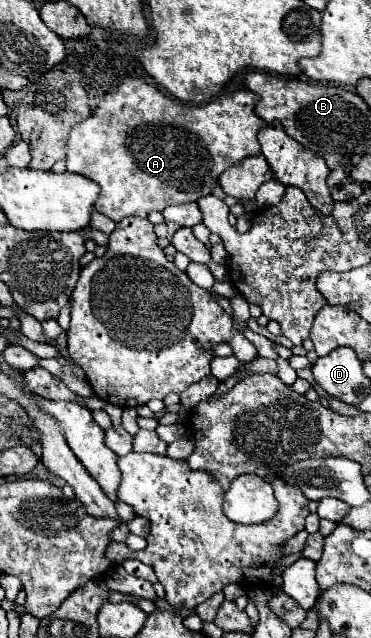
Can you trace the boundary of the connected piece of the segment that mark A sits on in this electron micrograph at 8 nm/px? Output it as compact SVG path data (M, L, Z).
M128 77L114 93L106 95L94 115L72 127L66 153L68 171L80 173L100 185L100 199L96 199L94 207L114 223L130 215L146 217L150 211L162 211L166 205L198 201L202 195L214 191L222 171L244 157L260 153L256 133L266 123L254 113L256 101L252 91L238 89L230 95L220 95L216 101L194 107L178 99L172 101L142 79Z

